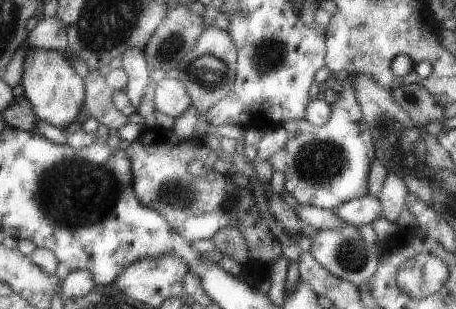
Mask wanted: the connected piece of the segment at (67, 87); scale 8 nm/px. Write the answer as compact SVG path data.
M27 49L20 85L37 120L66 130L79 117L85 98L84 80L77 75L64 53L53 49Z

